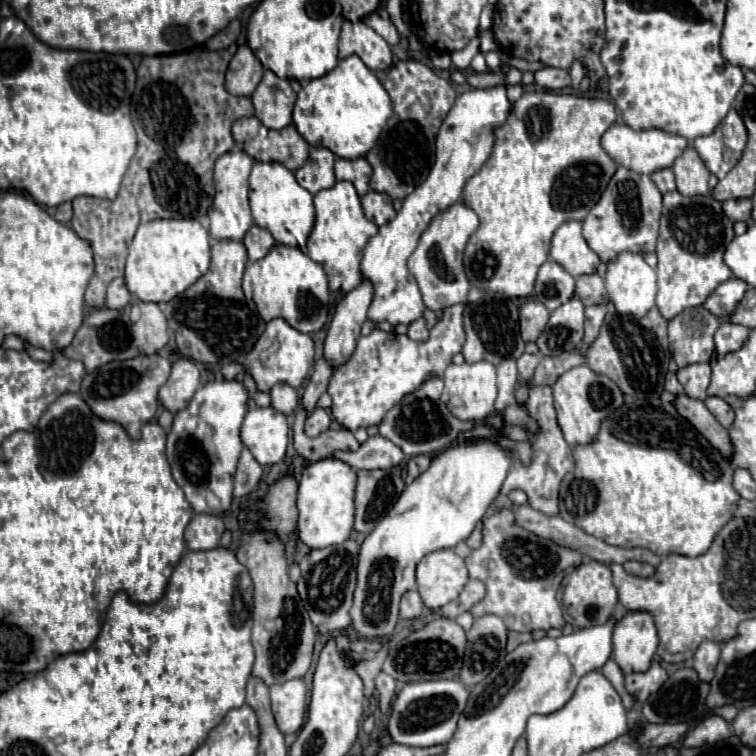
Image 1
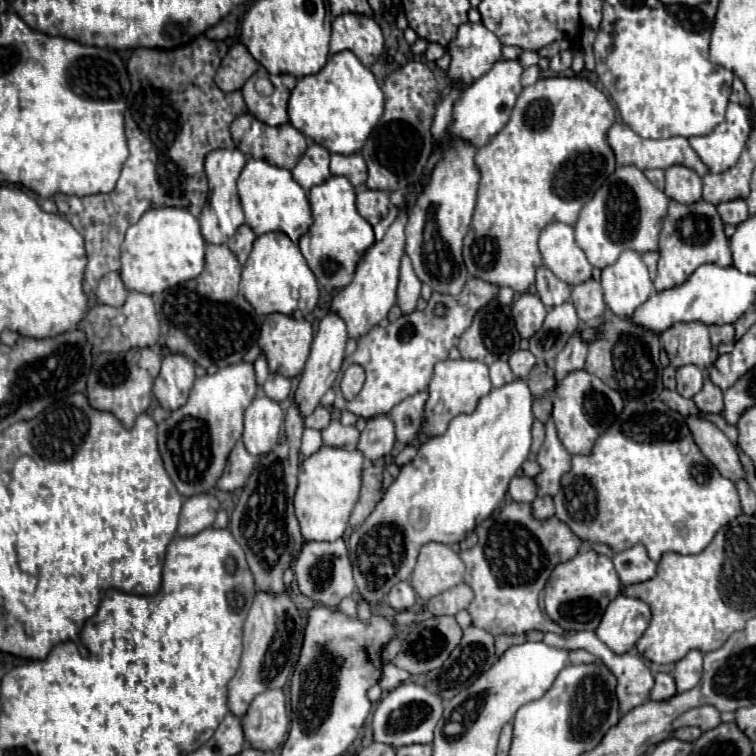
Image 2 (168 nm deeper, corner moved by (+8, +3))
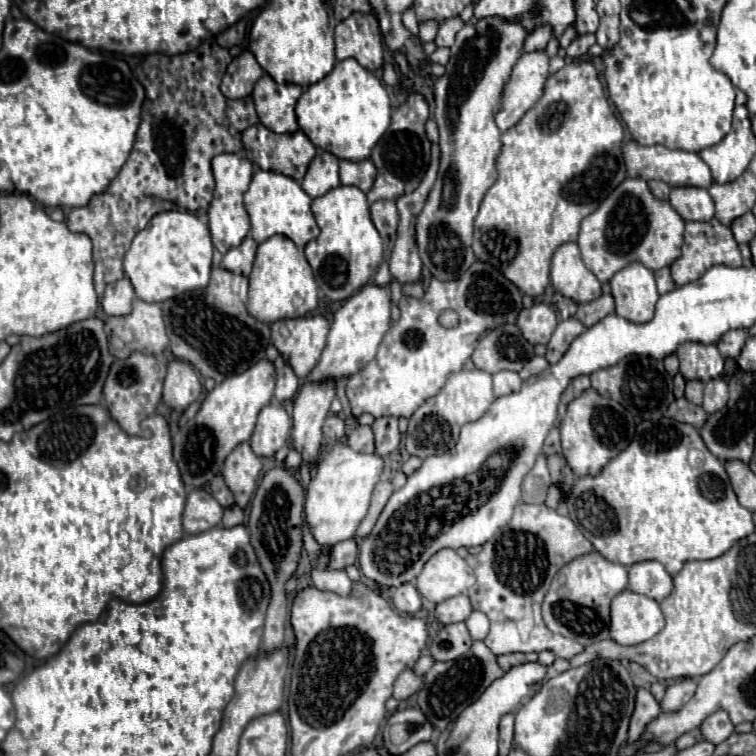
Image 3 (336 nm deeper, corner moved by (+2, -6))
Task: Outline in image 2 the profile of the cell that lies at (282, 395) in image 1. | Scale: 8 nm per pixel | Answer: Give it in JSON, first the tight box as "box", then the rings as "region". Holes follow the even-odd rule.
{"box":[265,375,291,403],"region":[[[269,375],[265,385],[265,395],[277,403],[283,403],[287,397],[289,397],[289,391],[291,391],[291,381],[283,375]]]}

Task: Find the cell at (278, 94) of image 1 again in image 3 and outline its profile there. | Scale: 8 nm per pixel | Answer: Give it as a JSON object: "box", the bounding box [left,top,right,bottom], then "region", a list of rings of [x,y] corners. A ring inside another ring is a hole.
{"box":[253,74,297,132],"region":[[[265,74],[253,88],[253,102],[257,116],[263,126],[273,132],[297,132],[297,116],[295,116],[295,98],[289,94],[281,94],[277,82]]]}

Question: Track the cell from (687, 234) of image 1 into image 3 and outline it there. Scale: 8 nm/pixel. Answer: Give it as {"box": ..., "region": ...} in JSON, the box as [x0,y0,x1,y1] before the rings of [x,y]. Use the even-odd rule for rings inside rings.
{"box":[671,218,741,286],"region":[[[717,218],[709,222],[687,222],[685,224],[685,244],[683,244],[683,254],[677,258],[671,266],[671,276],[677,286],[689,284],[705,274],[715,264],[725,264],[725,266],[741,266],[741,252],[739,246],[727,226],[723,226]]]}

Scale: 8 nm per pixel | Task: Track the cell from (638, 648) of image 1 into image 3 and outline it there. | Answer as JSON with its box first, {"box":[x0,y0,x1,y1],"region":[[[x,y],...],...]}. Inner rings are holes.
{"box":[611,590,663,644],"region":[[[623,590],[611,600],[611,638],[617,644],[641,644],[653,638],[663,626],[663,612],[653,598]]]}

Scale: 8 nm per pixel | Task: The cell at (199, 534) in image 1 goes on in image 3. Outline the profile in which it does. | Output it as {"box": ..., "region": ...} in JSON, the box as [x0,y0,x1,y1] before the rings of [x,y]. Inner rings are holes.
{"box":[183,488,223,532],"region":[[[203,488],[191,490],[187,496],[187,506],[183,512],[183,530],[189,532],[205,532],[205,528],[213,528],[221,524],[223,506]]]}

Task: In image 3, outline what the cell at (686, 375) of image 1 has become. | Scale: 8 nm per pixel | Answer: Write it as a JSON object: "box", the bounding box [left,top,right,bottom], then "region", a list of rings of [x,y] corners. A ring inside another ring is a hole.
{"box":[685,380,703,404],"region":[[[699,380],[687,382],[685,398],[687,398],[689,402],[693,402],[693,404],[701,404],[701,400],[703,400],[703,382],[699,382]]]}

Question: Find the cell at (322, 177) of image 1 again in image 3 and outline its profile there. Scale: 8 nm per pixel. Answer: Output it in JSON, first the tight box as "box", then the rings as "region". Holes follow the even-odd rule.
{"box":[303,150,339,198],"region":[[[319,150],[305,174],[303,188],[311,198],[323,196],[339,186],[339,158],[327,150]]]}

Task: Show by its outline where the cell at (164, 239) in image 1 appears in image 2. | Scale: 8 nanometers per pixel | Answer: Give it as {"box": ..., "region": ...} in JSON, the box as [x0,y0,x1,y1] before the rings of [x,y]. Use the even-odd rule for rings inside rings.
{"box":[119,207,205,295],"region":[[[175,207],[149,209],[135,225],[127,229],[125,241],[121,245],[121,271],[119,273],[129,291],[155,295],[155,293],[163,293],[167,287],[173,287],[187,279],[195,279],[195,275],[199,275],[205,267],[203,255],[205,255],[205,239],[201,237],[199,221],[187,209],[175,209]]]}

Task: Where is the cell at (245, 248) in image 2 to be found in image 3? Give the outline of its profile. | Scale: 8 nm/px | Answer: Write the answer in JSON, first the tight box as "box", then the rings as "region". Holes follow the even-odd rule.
{"box":[221,236,257,276],"region":[[[247,236],[237,248],[231,248],[227,254],[223,254],[221,268],[233,274],[249,276],[253,260],[255,260],[255,250],[257,250],[257,242],[251,236]]]}

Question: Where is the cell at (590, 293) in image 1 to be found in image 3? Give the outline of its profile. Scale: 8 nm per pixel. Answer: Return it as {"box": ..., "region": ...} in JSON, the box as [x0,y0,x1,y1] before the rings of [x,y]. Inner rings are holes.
{"box":[575,294,615,326],"region":[[[603,294],[597,300],[589,302],[589,304],[579,304],[579,310],[575,314],[575,318],[583,324],[583,326],[593,326],[599,320],[603,320],[607,314],[611,314],[615,310],[615,302],[611,294]]]}

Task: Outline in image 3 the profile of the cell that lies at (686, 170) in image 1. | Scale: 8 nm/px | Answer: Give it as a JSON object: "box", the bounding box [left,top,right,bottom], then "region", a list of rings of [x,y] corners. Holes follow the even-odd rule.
{"box":[669,188,715,222],"region":[[[673,188],[669,202],[685,222],[705,222],[715,214],[713,200],[705,188]]]}

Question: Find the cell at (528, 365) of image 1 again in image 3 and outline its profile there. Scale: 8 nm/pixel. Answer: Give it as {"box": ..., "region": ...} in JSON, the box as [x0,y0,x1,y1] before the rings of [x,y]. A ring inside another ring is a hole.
{"box":[519,356,549,380],"region":[[[535,356],[533,360],[529,360],[529,364],[525,364],[525,368],[519,372],[519,376],[523,380],[527,380],[529,376],[535,376],[535,374],[541,374],[543,370],[549,368],[549,362],[545,360],[545,356]]]}

